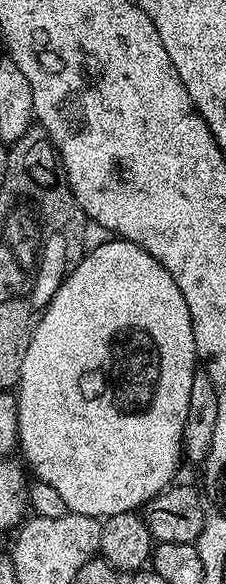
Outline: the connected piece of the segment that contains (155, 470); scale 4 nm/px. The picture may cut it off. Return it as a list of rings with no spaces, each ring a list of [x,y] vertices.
[[[114,238],[103,246],[88,249],[84,254],[86,256],[78,264],[76,261],[68,269],[59,290],[51,298],[51,302],[41,314],[40,322],[35,326],[31,346],[27,346],[27,358],[23,358],[21,382],[16,393],[18,436],[20,451],[25,451],[25,460],[33,467],[35,474],[33,476],[38,481],[53,486],[56,493],[66,502],[69,512],[80,516],[104,518],[144,509],[149,501],[154,500],[159,493],[174,483],[173,475],[176,474],[177,467],[183,464],[181,450],[183,424],[187,422],[187,405],[191,402],[191,382],[193,373],[199,368],[199,357],[187,302],[183,302],[183,294],[179,294],[175,278],[171,278],[171,274],[167,274],[167,270],[163,270],[163,266],[159,266],[159,262],[155,262],[155,258],[147,254],[147,250],[135,246],[129,240]]]

